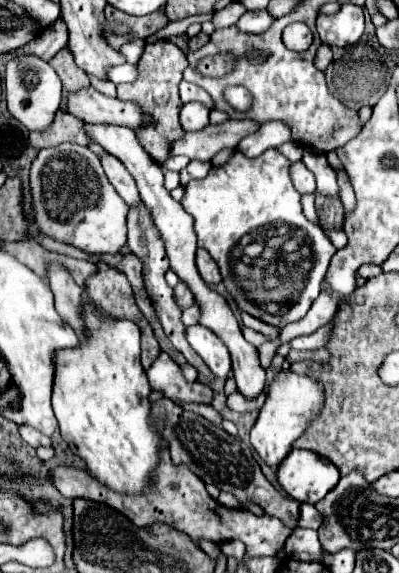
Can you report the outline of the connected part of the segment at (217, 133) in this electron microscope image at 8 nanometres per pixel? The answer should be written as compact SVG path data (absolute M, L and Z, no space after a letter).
M226 120L224 124L208 124L196 132L184 132L170 146L172 156L188 156L190 160L212 160L212 156L224 148L236 148L238 142L258 128L250 120Z

